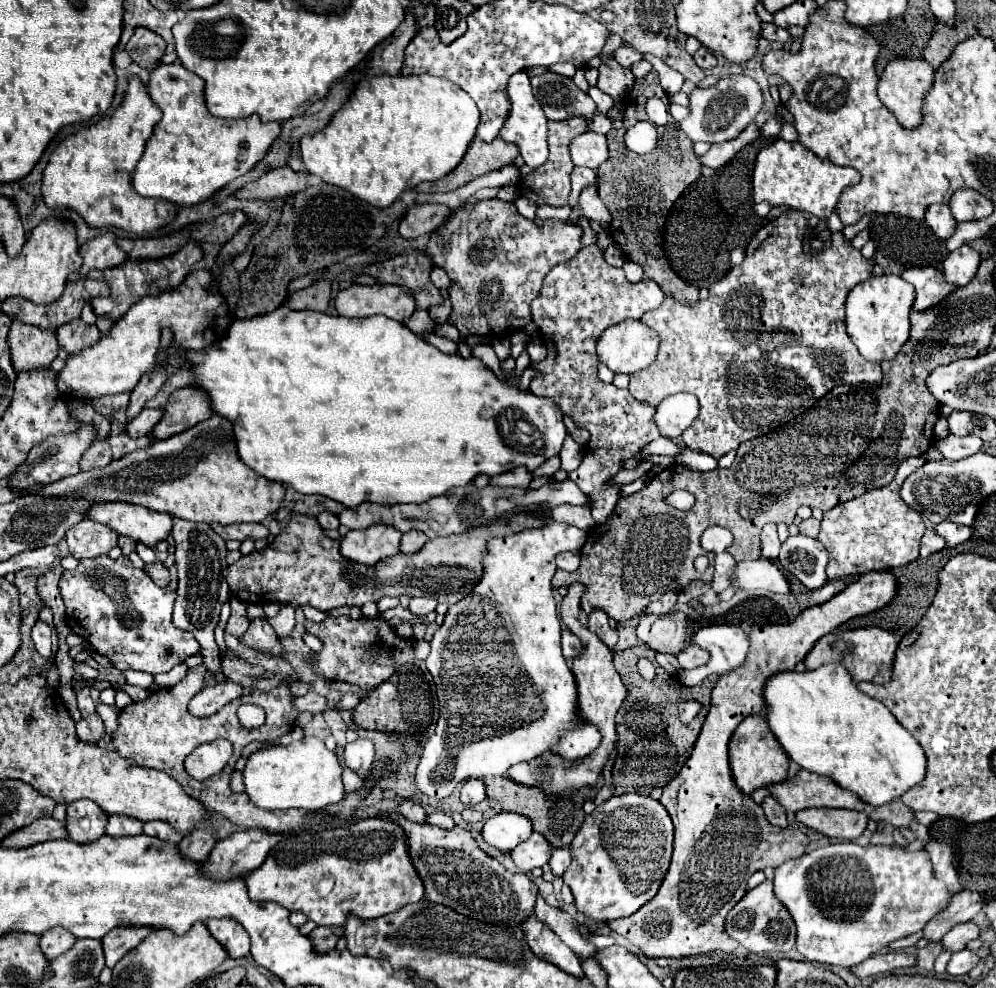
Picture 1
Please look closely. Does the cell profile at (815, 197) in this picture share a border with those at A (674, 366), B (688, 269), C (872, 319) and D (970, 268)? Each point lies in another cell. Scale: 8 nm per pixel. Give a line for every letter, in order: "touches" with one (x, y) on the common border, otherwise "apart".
A: touches (797, 210)
B: touches (751, 188)
C: apart
D: apart

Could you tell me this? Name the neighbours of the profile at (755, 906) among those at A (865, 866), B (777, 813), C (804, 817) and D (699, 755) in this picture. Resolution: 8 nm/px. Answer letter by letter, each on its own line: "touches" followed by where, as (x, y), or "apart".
A: touches (785, 909)
B: apart
C: apart
D: touches (725, 919)

